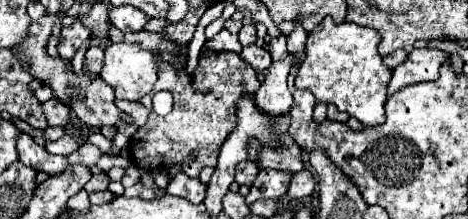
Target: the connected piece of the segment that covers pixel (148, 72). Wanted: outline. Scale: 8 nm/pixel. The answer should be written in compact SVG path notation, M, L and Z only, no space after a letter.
M111 43L105 47L101 77L113 87L115 97L139 101L153 89L157 73L159 67L153 51L129 43Z

